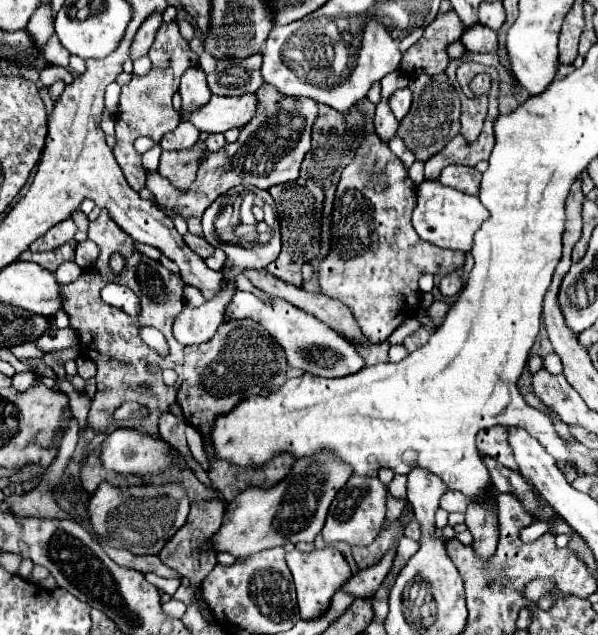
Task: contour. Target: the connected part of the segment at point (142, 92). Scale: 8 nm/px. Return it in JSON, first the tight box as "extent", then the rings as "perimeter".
{"extent":[113,22,197,190],"perimeter":[[[177,22],[161,24],[161,28],[157,30],[157,36],[155,36],[155,42],[149,50],[149,58],[153,62],[151,72],[145,76],[133,74],[131,82],[127,82],[121,88],[119,112],[115,116],[117,144],[113,148],[113,154],[133,190],[141,190],[145,186],[145,168],[141,166],[141,154],[133,148],[135,138],[145,136],[154,141],[160,141],[165,132],[171,132],[177,128],[179,112],[173,108],[171,98],[179,90],[179,78],[189,68],[191,60],[193,60],[193,64],[197,64],[197,54],[189,48],[189,42],[179,34]]]}

